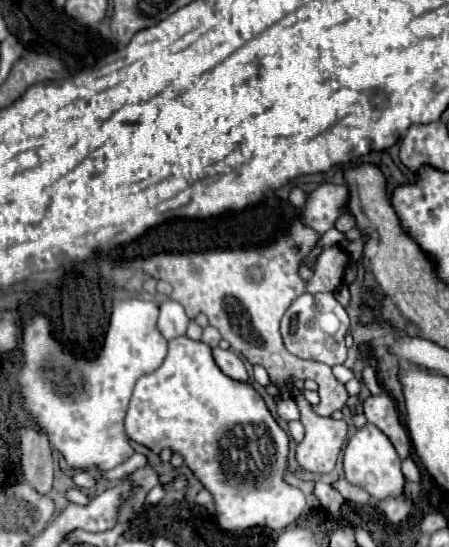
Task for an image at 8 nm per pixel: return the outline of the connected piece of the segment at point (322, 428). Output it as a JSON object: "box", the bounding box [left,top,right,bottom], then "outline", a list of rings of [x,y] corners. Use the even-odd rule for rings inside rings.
{"box":[296,396,348,474],"outline":[[[300,396],[296,402],[302,414],[300,422],[306,428],[306,436],[296,448],[296,460],[304,470],[312,474],[328,474],[334,470],[344,448],[348,424],[344,420],[322,418],[314,414],[304,396]]]}

